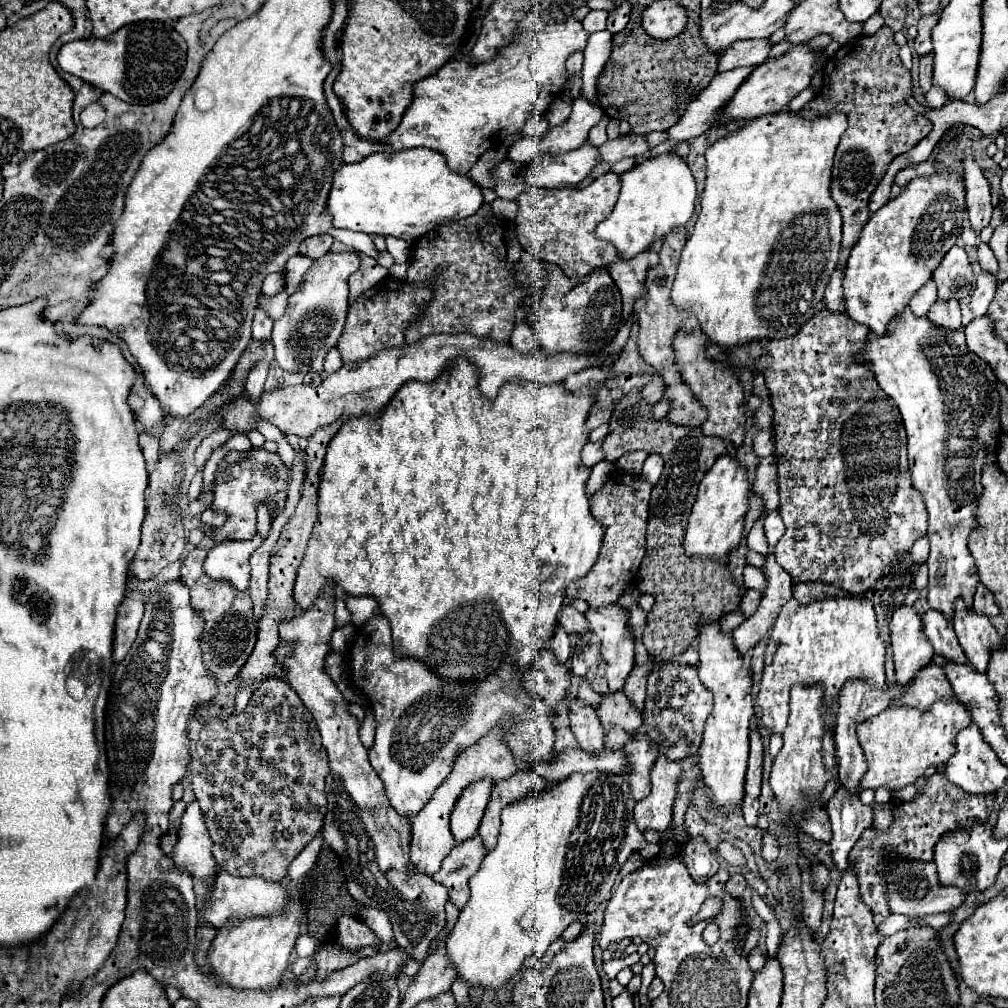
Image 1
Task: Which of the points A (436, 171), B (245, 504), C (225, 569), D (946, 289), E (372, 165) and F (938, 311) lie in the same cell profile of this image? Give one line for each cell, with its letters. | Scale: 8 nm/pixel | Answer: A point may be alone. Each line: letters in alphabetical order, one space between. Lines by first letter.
A E
B
C
D
F

